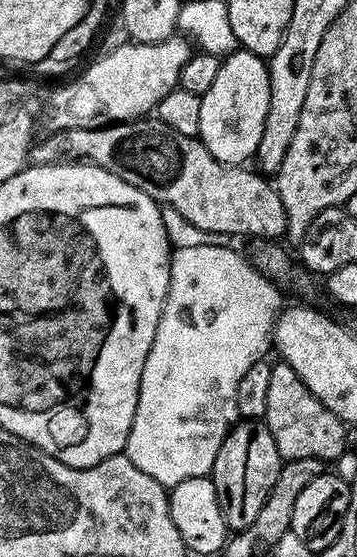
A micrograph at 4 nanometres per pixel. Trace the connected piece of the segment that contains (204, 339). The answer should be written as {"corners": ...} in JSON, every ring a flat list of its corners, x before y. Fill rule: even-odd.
{"corners":[[220,244,219,246,194,246,183,249,173,248,169,258,169,293,167,302,163,306,163,314,159,318,159,330,155,330,155,342,151,342,151,350,147,354,147,362,143,366,143,378,139,386,139,402,135,410,135,422,131,422,131,434,125,443,124,455,128,456,143,474,151,474,155,482,165,485,166,489,174,488,179,482,187,478,199,478,209,476,213,471,215,454,219,454,219,446,223,446,226,434,233,429,239,417,235,406,235,393,239,391,239,381,243,374,255,362,266,355,265,351,270,351,273,344,273,325,282,311,283,293,276,284,272,284,259,270,255,270,252,263,244,255,232,252,232,247]]}

